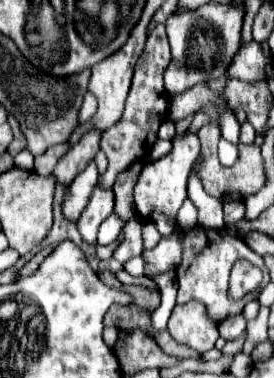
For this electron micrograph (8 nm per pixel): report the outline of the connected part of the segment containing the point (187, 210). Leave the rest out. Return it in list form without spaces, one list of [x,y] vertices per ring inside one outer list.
[[[188,198],[178,211],[177,221],[183,229],[192,228],[197,225],[197,210]]]

